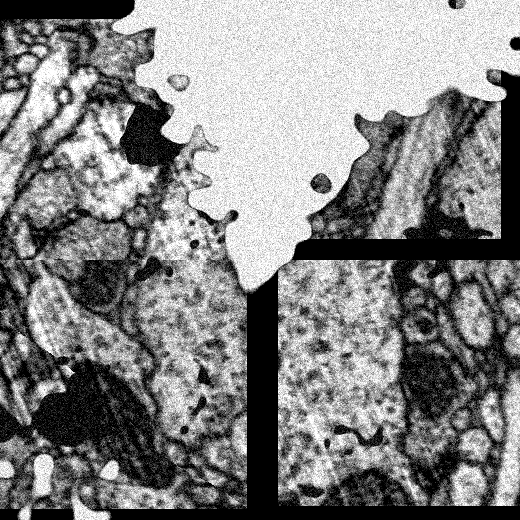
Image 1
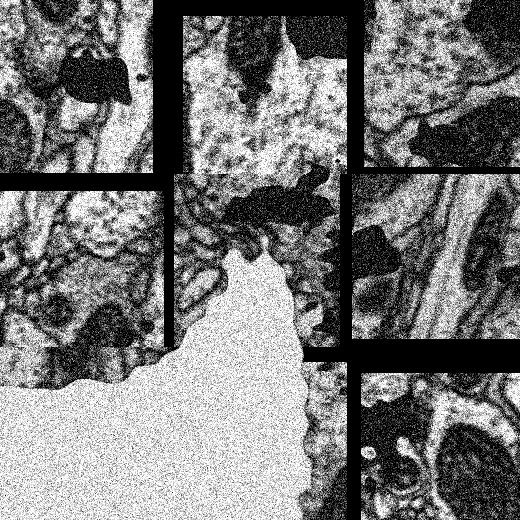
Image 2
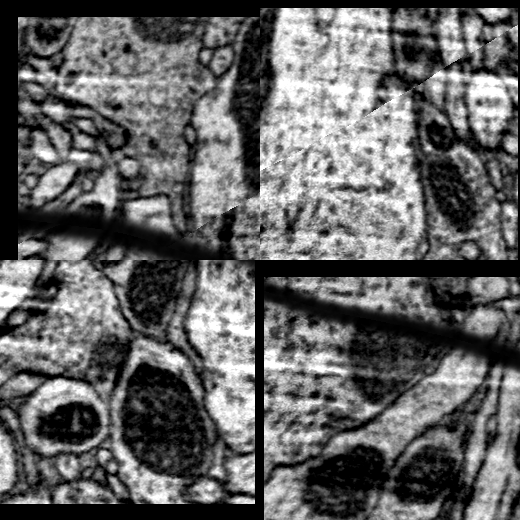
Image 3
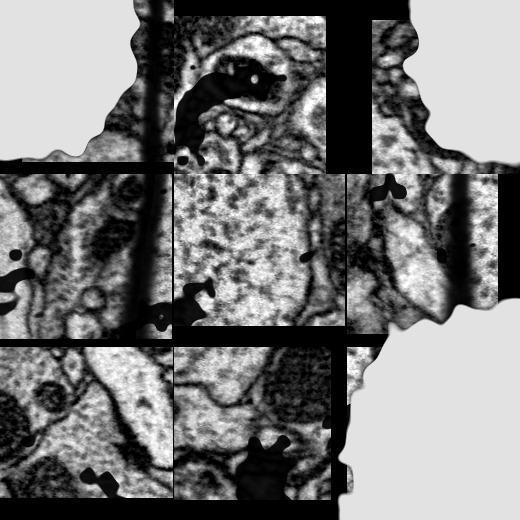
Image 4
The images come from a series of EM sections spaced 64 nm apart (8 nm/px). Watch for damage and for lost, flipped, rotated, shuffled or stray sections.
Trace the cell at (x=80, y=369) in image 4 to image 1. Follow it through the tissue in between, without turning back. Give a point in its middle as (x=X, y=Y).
(x=140, y=481)

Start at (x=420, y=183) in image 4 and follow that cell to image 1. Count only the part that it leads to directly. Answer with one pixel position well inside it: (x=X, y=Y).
(x=469, y=488)

